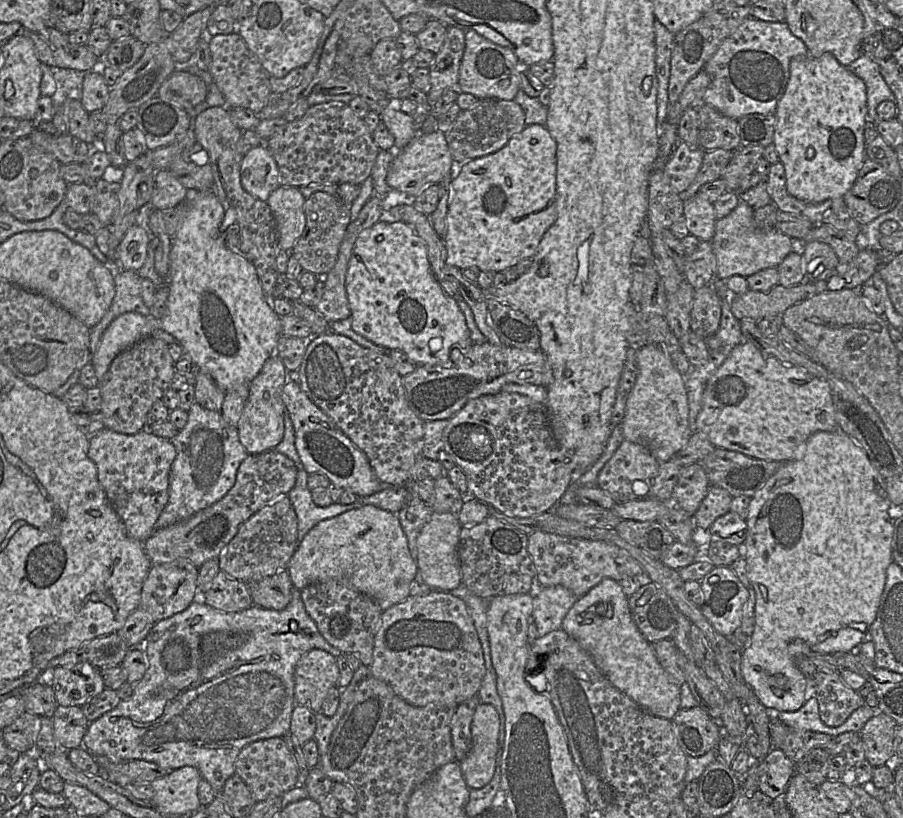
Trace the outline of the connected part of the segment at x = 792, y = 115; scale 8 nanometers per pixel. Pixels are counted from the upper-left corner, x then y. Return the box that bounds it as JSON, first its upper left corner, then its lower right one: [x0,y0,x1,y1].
[774,52,867,203]

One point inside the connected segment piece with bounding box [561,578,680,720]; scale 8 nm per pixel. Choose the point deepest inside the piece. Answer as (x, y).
(600, 621)

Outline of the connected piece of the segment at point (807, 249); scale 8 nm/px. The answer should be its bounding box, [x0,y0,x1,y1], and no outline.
[802,241,840,282]

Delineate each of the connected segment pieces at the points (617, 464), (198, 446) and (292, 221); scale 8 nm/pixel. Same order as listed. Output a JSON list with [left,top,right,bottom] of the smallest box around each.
[[597,440,661,503],[155,402,249,529],[268,186,306,252]]

